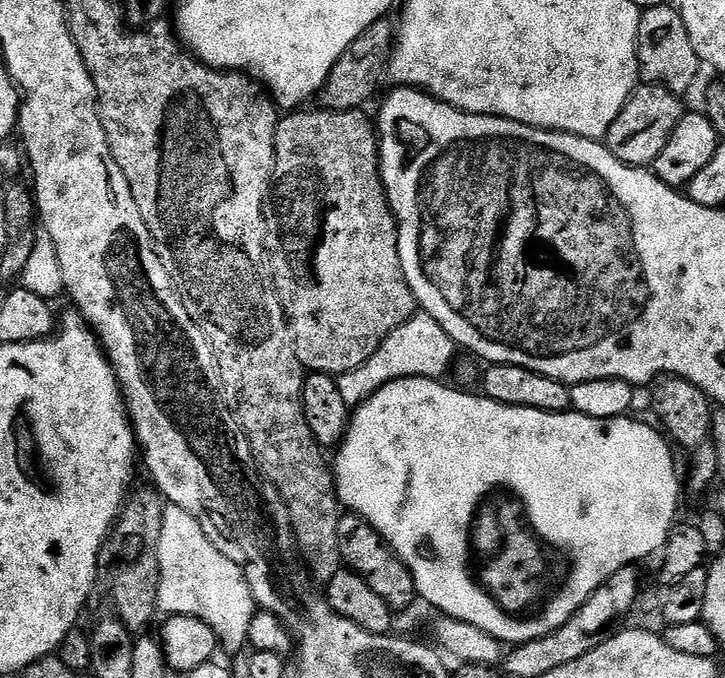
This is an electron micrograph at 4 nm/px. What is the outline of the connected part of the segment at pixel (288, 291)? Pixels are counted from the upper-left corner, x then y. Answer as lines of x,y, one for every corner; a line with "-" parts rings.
292,110
287,114
281,115
276,121
276,165
272,171
272,187
270,195
266,200
266,252
270,257
270,279
272,286
276,290
276,297
279,298
281,306
284,308
284,317
288,320
288,331
292,333
292,342
296,345
296,353
300,359
300,364
308,372
321,372
327,376
344,376
350,370
358,370
358,366
362,366
373,356
378,350
378,346
382,346
382,342
394,330
398,330
398,326
402,326
411,316
415,316
418,311
418,305
414,294
410,290
410,286
406,282
406,278
402,274
402,262
398,254
398,228
396,226
396,215
392,212
392,207
388,201
388,196
384,193
384,183
380,177
380,141
376,131
375,123
368,120
367,111
357,110
355,112
330,112
327,110
319,110
320,112
308,112
309,110

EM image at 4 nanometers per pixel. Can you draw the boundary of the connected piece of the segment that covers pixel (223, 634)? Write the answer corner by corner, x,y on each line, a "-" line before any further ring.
173,504
164,510
158,562
160,585
156,602
161,613
200,619
210,626
223,650
240,652
246,648
250,622
258,609
243,572
212,545
192,516

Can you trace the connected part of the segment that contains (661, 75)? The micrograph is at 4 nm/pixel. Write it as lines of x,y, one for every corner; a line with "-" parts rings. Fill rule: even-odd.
671,3
643,9
638,22
636,39
636,61
640,63
639,79
645,84
660,84
671,92
685,94
696,84
702,71
702,63
694,52
694,45
683,21
679,7

